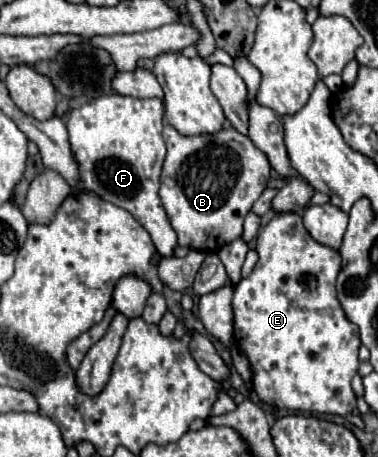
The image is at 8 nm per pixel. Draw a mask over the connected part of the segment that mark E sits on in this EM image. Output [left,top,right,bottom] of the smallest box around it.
[231,212,361,416]

